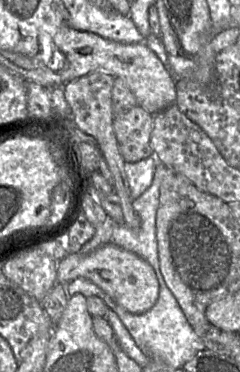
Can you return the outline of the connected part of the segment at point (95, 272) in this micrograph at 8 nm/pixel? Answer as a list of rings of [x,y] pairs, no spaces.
[[[114,244],[101,246],[87,255],[67,254],[58,262],[57,282],[69,283],[79,277],[96,284],[132,314],[148,312],[159,297],[159,281],[154,268],[138,255]]]

